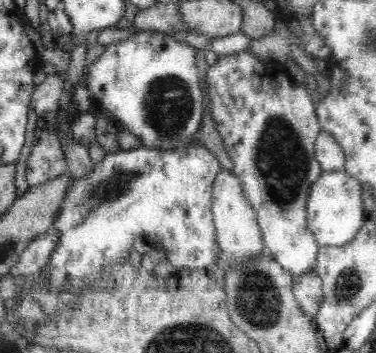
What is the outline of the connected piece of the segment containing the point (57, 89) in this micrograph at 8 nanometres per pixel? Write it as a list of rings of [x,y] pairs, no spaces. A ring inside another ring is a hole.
[[[59,74],[47,75],[46,80],[37,86],[30,100],[30,108],[34,109],[40,120],[52,116],[60,106],[60,100],[64,90],[65,82]]]

